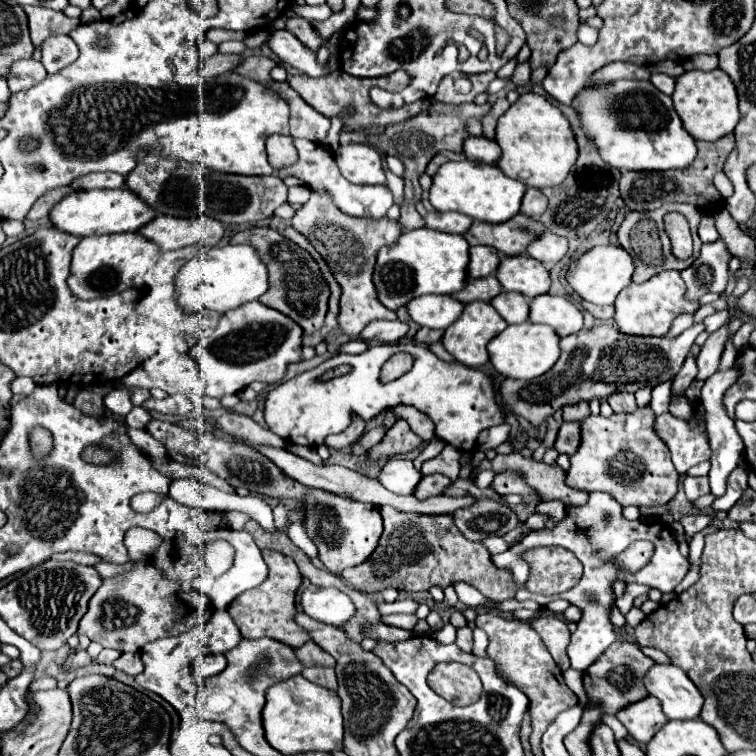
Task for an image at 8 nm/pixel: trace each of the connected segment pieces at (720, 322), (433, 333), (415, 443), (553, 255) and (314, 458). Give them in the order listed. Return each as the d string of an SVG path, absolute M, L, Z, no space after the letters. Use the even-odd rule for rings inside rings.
M722 310L715 314L708 316L704 319L705 330L709 334L712 334L718 328L721 328L724 324L728 323L730 319L730 313L728 310Z
M420 328L420 330L416 332L416 336L414 336L414 340L416 340L418 344L426 344L426 346L438 342L440 338L442 338L442 330L430 330L430 328Z
M398 420L384 436L382 444L370 452L372 458L392 456L392 454L406 454L414 448L418 448L422 440L410 430L410 426L404 420Z
M542 232L540 236L536 236L536 240L532 244L528 244L526 254L540 260L546 266L556 264L560 258L564 258L568 250L568 242L552 232Z
M290 444L288 446L288 450L297 456L300 456L310 462L320 465L323 464L322 459L320 458L319 454L317 453L317 449L314 446L302 446L296 444Z

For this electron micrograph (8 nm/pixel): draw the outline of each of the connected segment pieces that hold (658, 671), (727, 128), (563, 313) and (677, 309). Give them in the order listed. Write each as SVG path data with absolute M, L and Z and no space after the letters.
M654 664L644 676L644 686L648 694L660 700L668 720L698 718L704 698L682 668L674 664Z
M720 68L712 72L704 72L704 70L684 72L680 78L676 78L676 90L672 94L672 100L674 100L674 110L678 112L684 124L684 130L690 132L696 140L714 142L730 134L740 120L736 88Z
M542 294L530 302L530 322L552 326L556 334L564 338L582 330L582 312L562 296Z
M678 270L660 272L654 278L650 278L648 282L644 282L644 284L630 284L616 298L614 322L616 322L618 330L624 332L624 334L632 334L632 336L664 336L668 332L672 320L678 314L682 314L682 312L694 314L698 310L696 302L684 300L684 292L686 292L686 288L684 288L684 282L682 282Z

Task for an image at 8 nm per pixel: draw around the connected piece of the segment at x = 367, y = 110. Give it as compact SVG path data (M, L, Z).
M332 72L328 76L320 76L320 78L310 78L310 76L290 76L288 78L288 84L314 108L318 110L320 114L332 118L336 114L340 114L344 110L344 106L352 104L356 108L356 114L346 118L344 126L348 130L352 128L360 128L360 126L388 126L392 122L400 122L400 120L406 120L408 116L416 116L416 112L424 110L426 104L420 100L420 102L414 102L414 104L404 104L402 108L388 108L388 110L382 110L382 108L376 108L376 104L370 100L370 88L372 86L378 86L378 88L384 88L388 92L398 92L398 90L404 90L408 86L408 74L406 72L394 72L394 74L388 74L388 76L380 76L380 78L356 78L356 76L350 76L346 72Z

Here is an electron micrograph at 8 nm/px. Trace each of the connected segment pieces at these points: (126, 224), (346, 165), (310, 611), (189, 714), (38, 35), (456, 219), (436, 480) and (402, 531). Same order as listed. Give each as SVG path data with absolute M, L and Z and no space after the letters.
M80 190L68 194L50 210L50 222L60 230L74 236L94 236L94 234L116 234L116 232L136 232L154 218L152 208L144 204L134 192L122 190Z
M350 142L336 150L336 164L352 184L386 184L380 152L366 144Z
M310 584L302 592L300 604L310 618L332 626L344 624L354 614L352 600L338 588L320 588Z
M214 610L212 618L206 622L204 628L190 628L188 632L182 632L180 636L162 638L162 640L154 640L152 644L146 644L142 648L144 672L136 676L136 682L142 688L160 694L166 702L170 702L178 710L182 720L186 720L194 726L194 722L198 722L198 714L196 714L198 686L192 682L192 662L196 660L196 656L202 656L208 652L224 654L230 648L234 648L240 640L242 640L240 630L236 628L236 624L228 616L228 612Z
M26 6L24 8L30 22L30 38L34 46L42 46L42 42L48 36L54 34L68 34L76 24L80 24L78 18L68 18L64 12L56 12L42 6Z
M421 201L416 204L416 209L426 220L426 228L439 230L440 232L464 234L468 230L468 224L472 224L472 218L462 216L460 212L428 212Z
M432 474L432 476L422 476L422 480L418 482L418 486L414 488L414 496L418 500L424 500L424 498L430 498L430 496L436 496L436 494L442 494L442 490L446 486L450 486L452 480L450 478L444 478L442 474Z
M382 506L380 514L384 518L384 534L378 548L364 564L342 572L342 578L356 590L366 594L382 592L384 588L418 592L428 590L432 584L446 588L458 580L464 580L492 600L514 598L514 584L508 580L504 570L498 570L492 564L482 542L470 542L460 536L460 530L454 526L450 514L404 514L392 506Z

